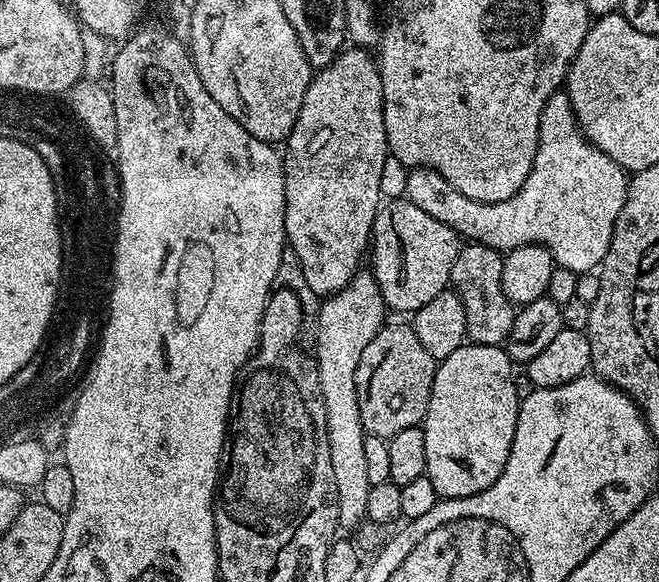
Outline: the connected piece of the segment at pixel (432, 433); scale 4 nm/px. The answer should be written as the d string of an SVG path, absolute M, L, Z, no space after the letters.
M465 342L461 348L454 350L454 354L437 363L434 386L430 390L430 406L422 425L426 438L426 475L430 482L434 482L437 497L457 500L473 496L494 486L502 470L506 470L522 399L522 392L516 389L512 371L514 365L511 358L498 344L486 346Z

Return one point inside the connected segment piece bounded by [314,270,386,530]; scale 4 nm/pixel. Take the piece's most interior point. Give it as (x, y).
(348, 319)

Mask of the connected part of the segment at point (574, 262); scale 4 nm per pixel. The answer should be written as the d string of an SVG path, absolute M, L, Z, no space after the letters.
M558 90L546 98L546 106L542 106L542 118L538 122L538 146L534 154L534 166L530 174L526 174L526 182L510 198L502 202L478 202L474 198L466 198L442 174L433 168L414 168L407 173L408 181L404 184L403 195L418 210L426 210L430 218L438 218L438 222L446 222L456 235L468 242L485 244L491 248L511 250L527 244L540 244L550 250L555 267L574 270L576 273L590 272L599 269L606 258L606 250L610 250L610 238L614 234L614 226L618 222L618 214L622 214L622 206L628 197L629 173L624 171L618 162L614 162L602 150L598 150L584 137L584 133L576 126L576 115L570 106L567 91Z

